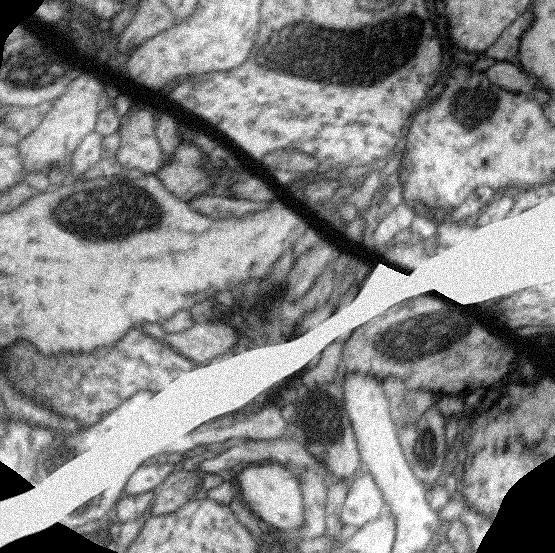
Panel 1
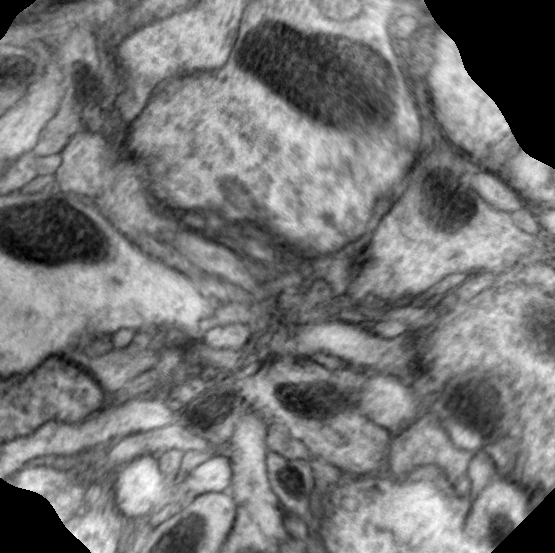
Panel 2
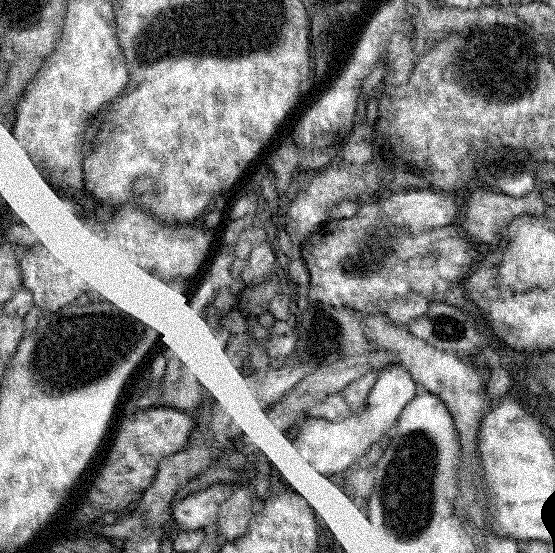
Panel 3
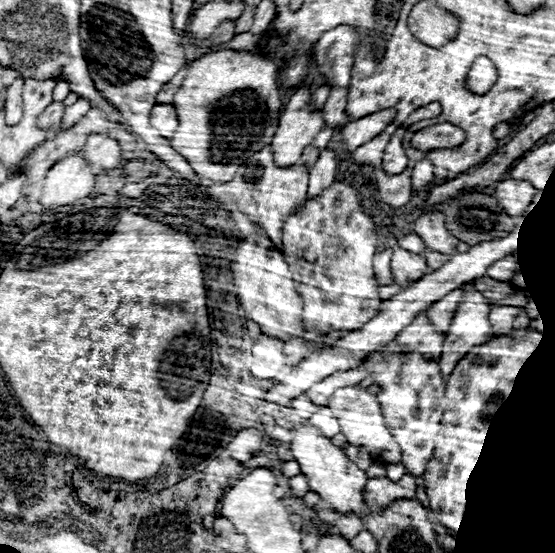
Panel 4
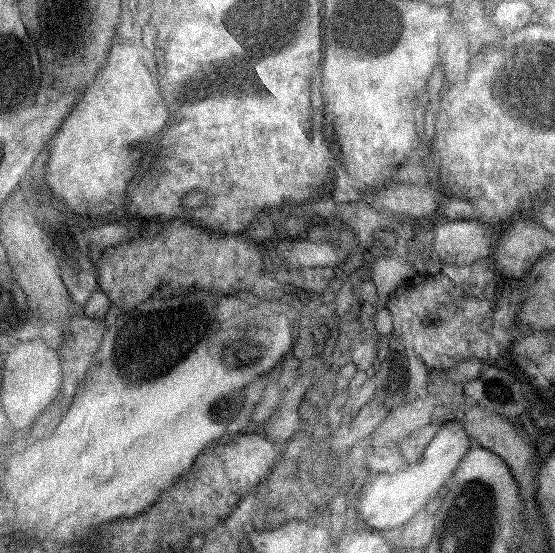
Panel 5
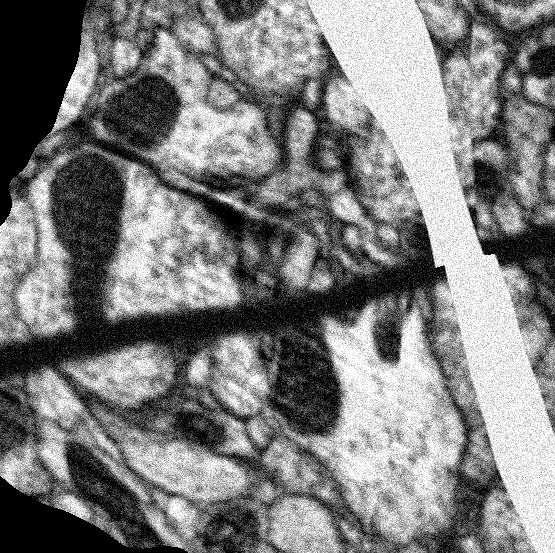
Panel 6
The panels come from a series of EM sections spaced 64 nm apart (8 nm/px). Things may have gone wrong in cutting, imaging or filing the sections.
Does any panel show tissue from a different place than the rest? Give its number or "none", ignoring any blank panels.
4

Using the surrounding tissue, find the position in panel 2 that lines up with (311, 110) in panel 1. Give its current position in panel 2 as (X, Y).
(267, 136)

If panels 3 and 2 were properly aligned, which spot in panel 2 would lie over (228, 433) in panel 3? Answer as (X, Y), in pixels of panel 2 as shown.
(114, 431)

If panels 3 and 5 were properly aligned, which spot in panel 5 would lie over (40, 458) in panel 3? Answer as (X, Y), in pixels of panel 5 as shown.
(94, 453)

